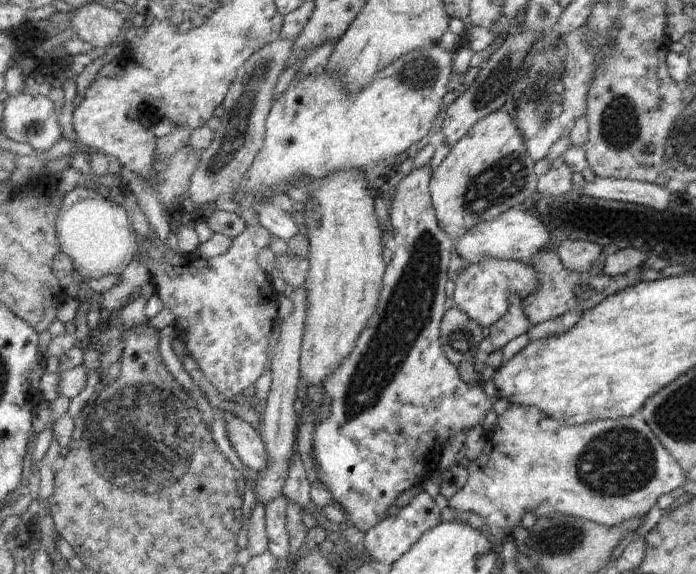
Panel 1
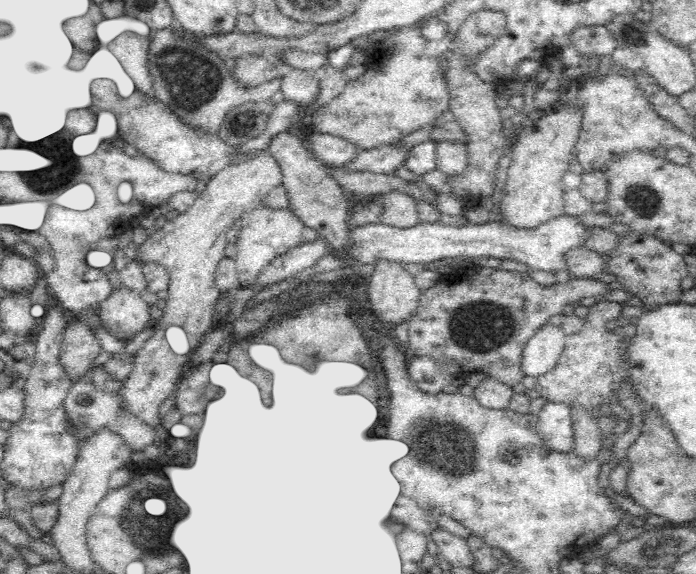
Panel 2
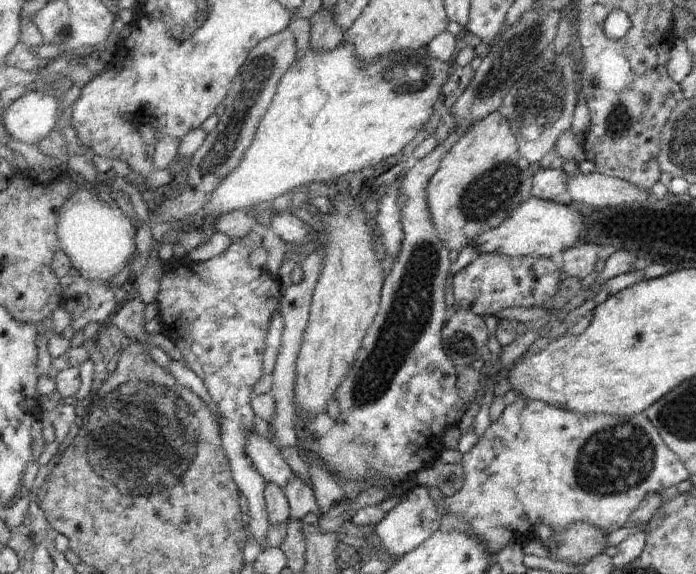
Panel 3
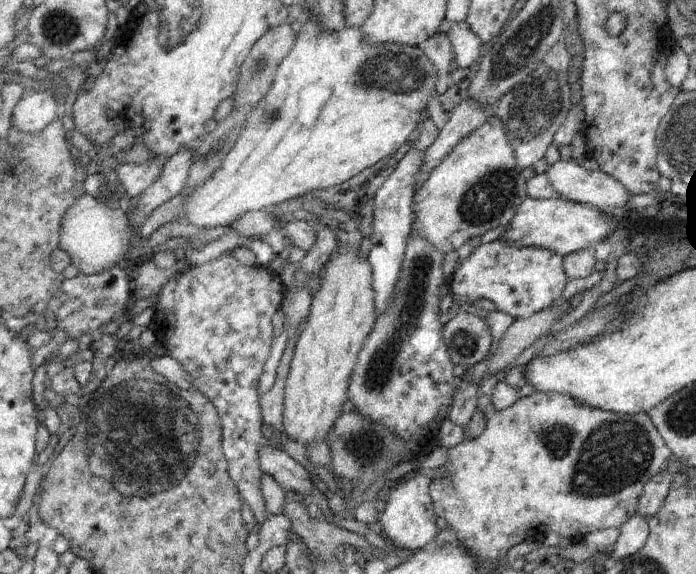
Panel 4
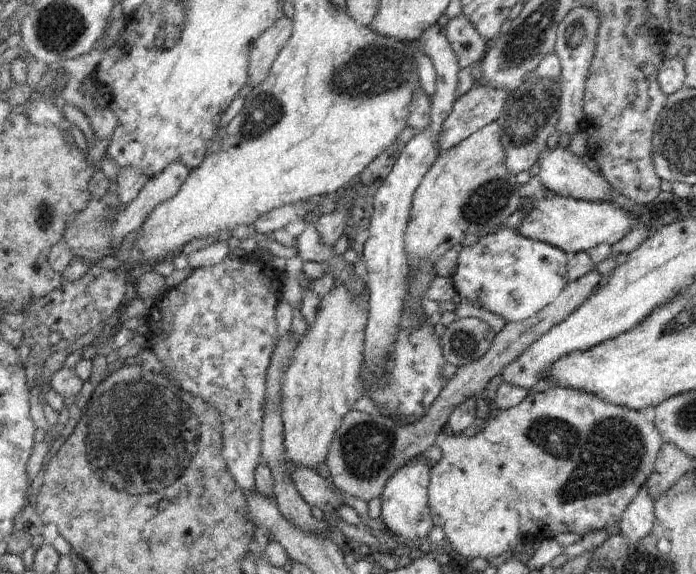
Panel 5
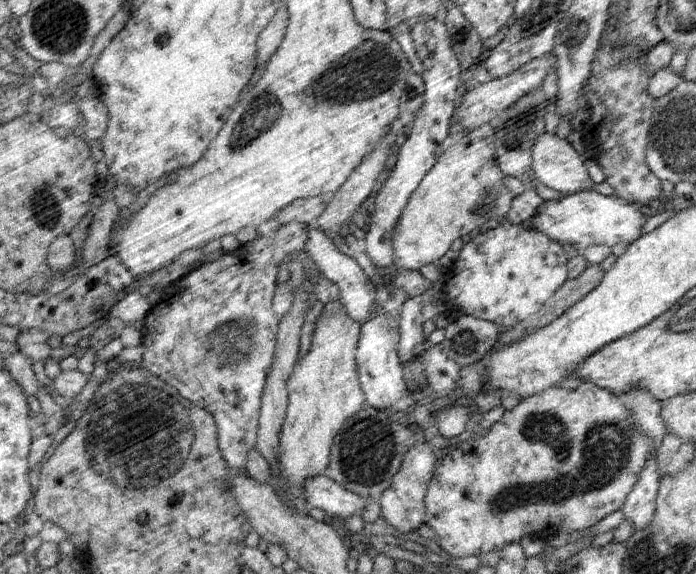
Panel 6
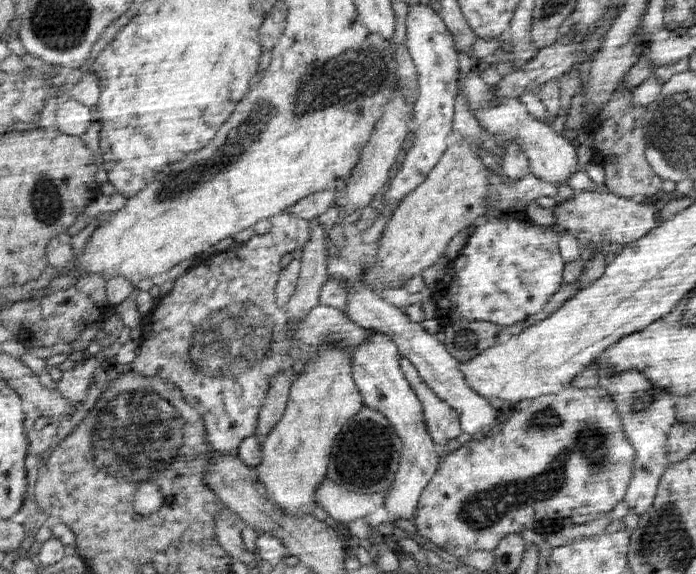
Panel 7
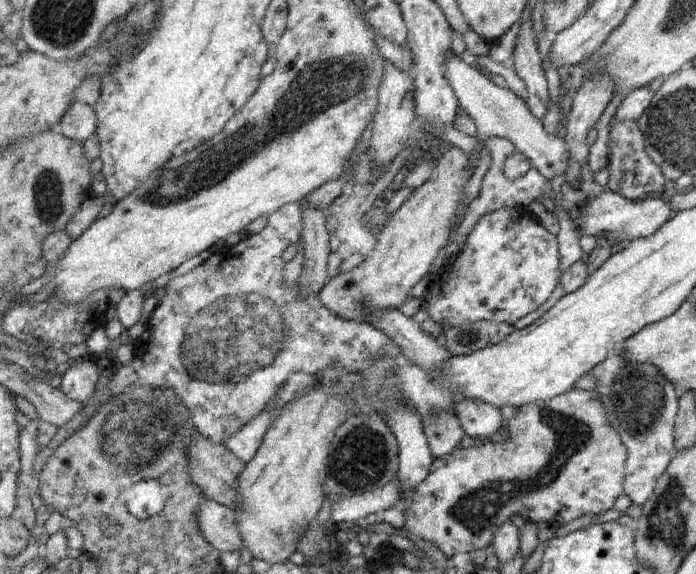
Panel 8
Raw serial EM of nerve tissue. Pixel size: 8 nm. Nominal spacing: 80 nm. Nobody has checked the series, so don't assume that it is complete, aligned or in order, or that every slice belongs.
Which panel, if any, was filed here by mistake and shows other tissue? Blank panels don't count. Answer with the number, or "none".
2

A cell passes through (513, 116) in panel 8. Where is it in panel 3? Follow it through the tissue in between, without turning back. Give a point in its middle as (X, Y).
(598, 189)

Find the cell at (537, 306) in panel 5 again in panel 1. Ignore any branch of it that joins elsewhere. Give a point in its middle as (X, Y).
(483, 290)

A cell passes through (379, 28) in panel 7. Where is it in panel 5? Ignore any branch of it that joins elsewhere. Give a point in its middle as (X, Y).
(364, 4)

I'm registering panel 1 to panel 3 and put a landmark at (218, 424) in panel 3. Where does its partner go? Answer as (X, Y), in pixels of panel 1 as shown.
(218, 424)

